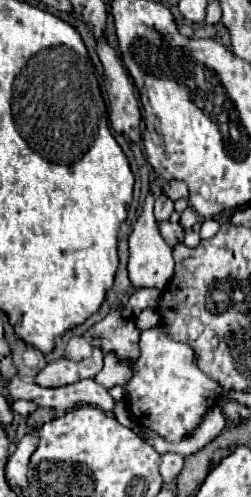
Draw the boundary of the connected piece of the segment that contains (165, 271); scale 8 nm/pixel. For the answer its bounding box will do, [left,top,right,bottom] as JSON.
[127,194,173,288]

